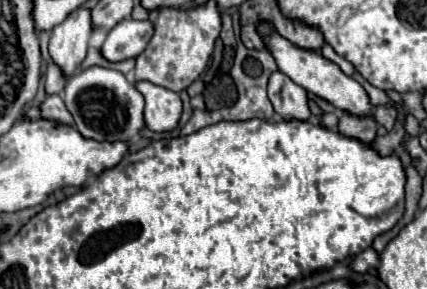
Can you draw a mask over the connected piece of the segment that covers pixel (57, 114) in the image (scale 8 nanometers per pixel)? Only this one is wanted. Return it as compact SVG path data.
M53 94L53 96L47 96L41 104L41 114L47 118L47 120L55 120L55 122L61 122L61 124L73 124L73 116L69 114L69 110L65 108L65 102L59 94Z

